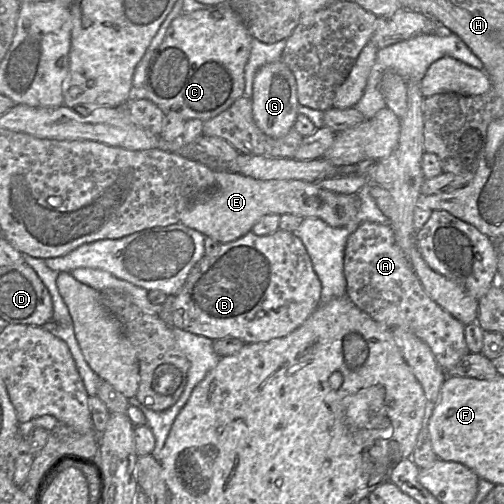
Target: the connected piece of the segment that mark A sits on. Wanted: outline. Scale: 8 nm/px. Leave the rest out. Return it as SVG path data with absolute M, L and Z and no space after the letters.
M363 222L349 235L344 250L344 278L346 296L360 310L388 329L401 327L421 339L429 346L436 361L445 372L470 353L465 340L465 326L430 299L409 259L396 244L394 233L389 224Z

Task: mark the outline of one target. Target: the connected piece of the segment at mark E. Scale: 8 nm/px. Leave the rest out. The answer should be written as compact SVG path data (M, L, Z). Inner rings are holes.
M215 170L215 185L207 196L195 201L182 215L180 223L219 243L235 241L250 232L268 214L294 214L320 218L332 227L346 226L357 214L356 194L339 194L322 189L317 183L303 180L259 180L227 170Z

